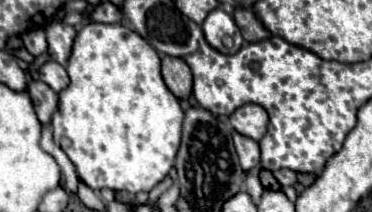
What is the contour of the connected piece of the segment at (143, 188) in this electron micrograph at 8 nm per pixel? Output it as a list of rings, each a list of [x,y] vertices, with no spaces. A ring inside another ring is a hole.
[[[88,22],[76,34],[66,70],[70,84],[60,92],[60,108],[52,116],[52,132],[54,142],[74,162],[80,180],[84,180],[84,184],[88,184],[92,190],[110,188],[126,190],[130,194],[150,192],[174,166],[184,118],[178,98],[162,80],[158,52],[140,34],[134,34],[130,26],[120,22]]]

